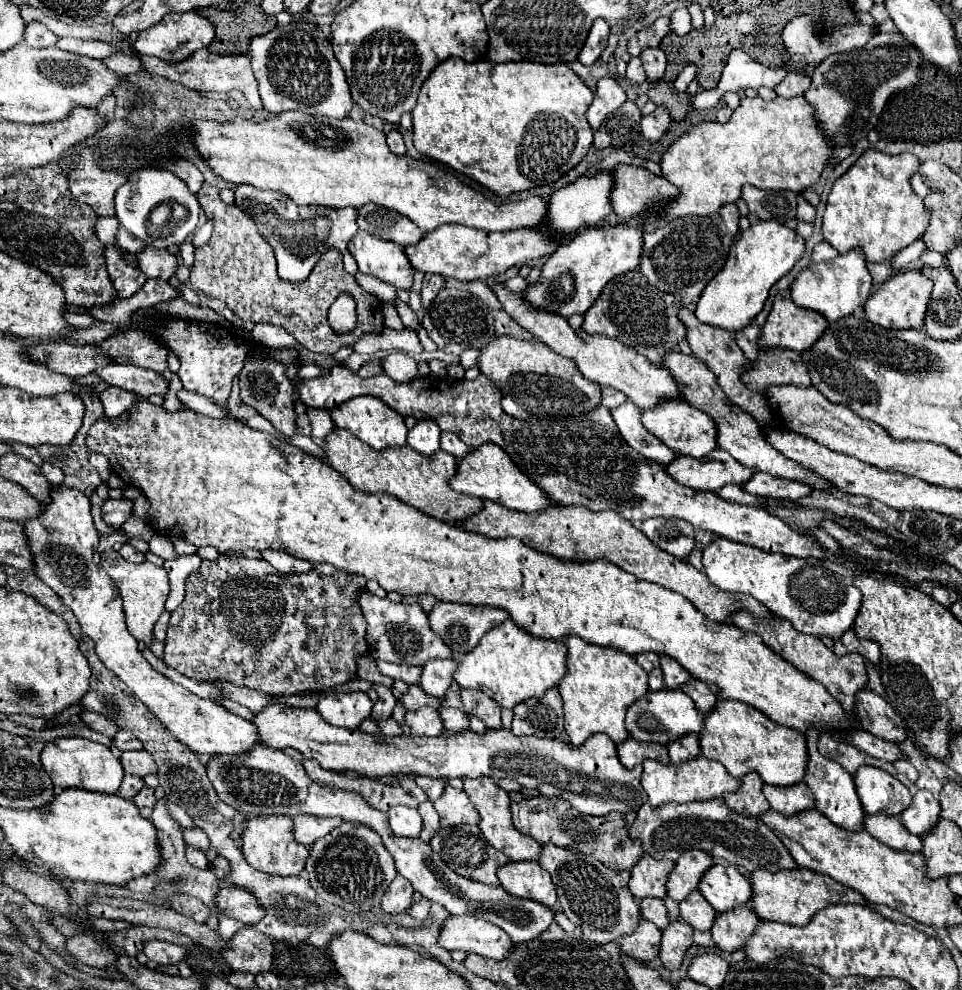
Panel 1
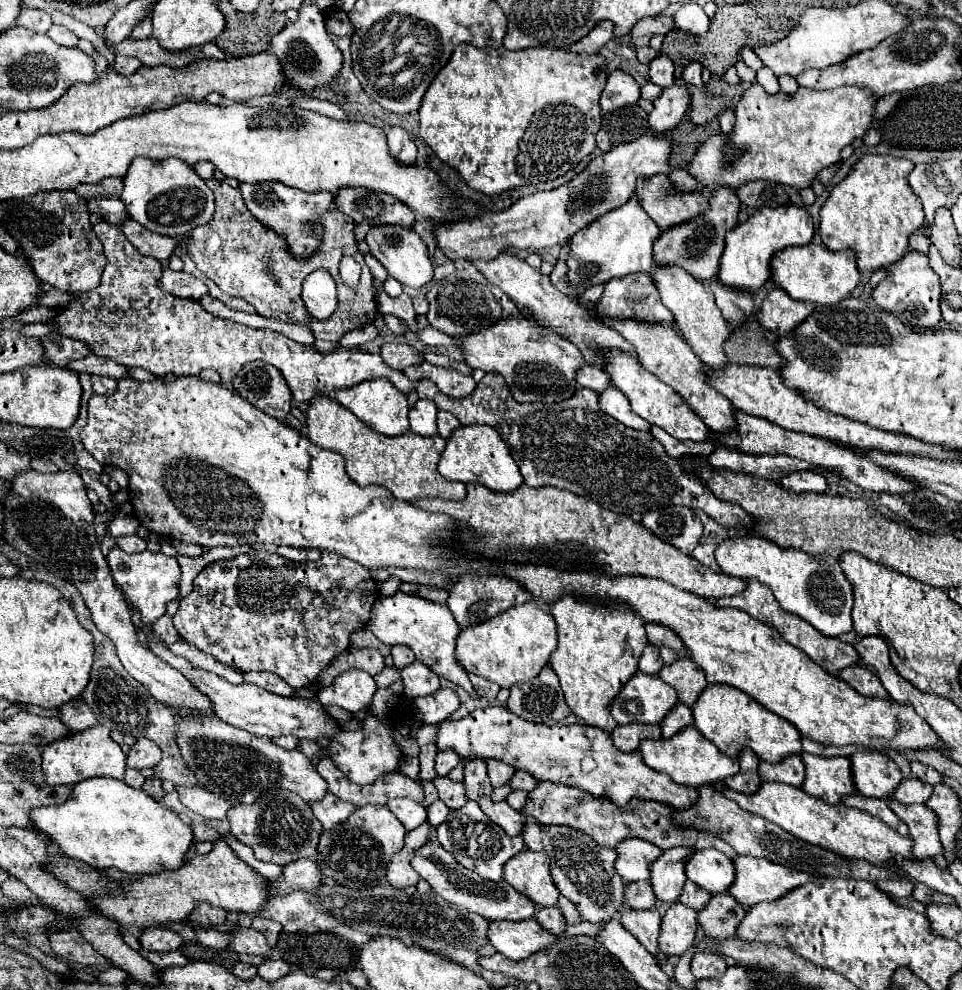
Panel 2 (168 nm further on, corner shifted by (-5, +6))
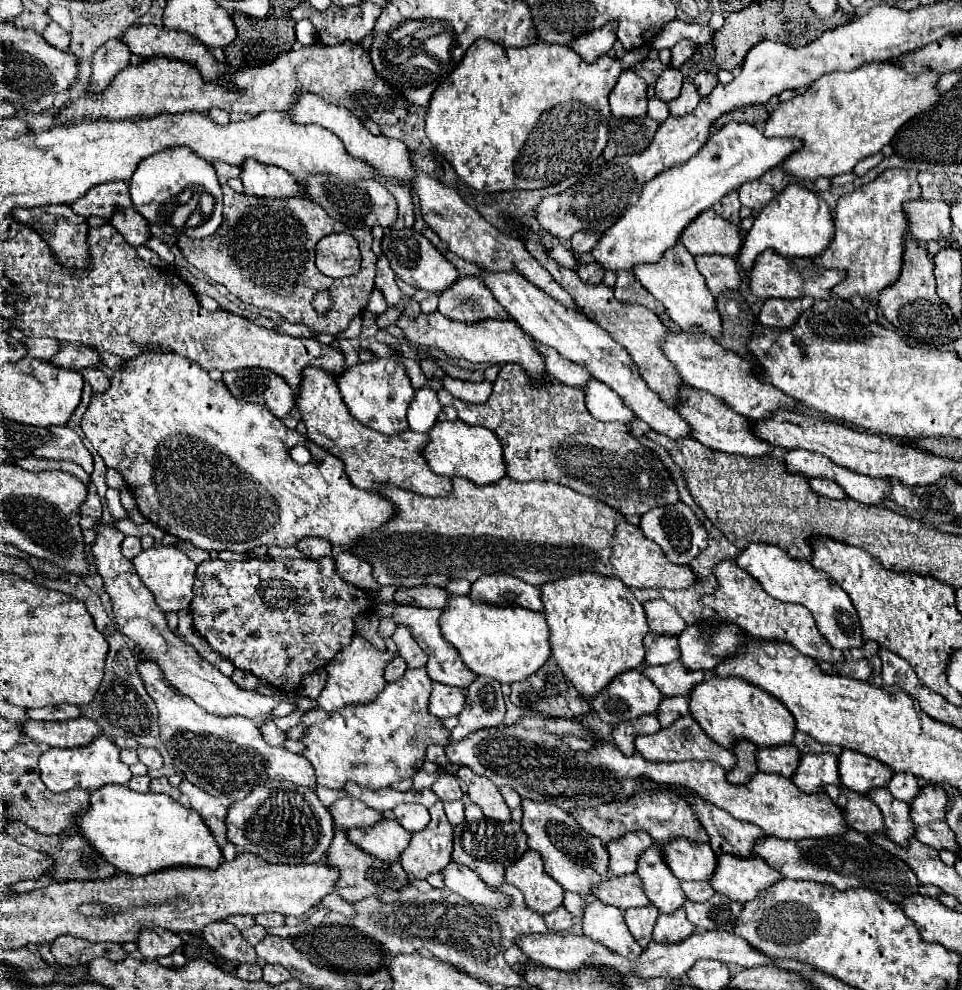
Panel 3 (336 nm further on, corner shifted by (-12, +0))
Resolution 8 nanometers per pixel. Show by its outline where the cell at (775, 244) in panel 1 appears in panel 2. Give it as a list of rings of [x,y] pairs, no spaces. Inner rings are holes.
[[[791,201],[775,209],[757,209],[745,223],[737,225],[727,233],[725,251],[719,265],[719,279],[735,289],[755,293],[771,277],[769,269],[771,257],[785,247],[809,245],[813,241],[813,235],[815,235],[815,223],[811,215],[807,213],[807,209],[797,207]]]

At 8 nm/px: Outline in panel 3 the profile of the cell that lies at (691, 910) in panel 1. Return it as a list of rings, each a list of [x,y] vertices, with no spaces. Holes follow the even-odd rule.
[[[686,881],[686,883],[680,883],[680,885],[682,885],[686,897],[694,903],[706,903],[714,895],[714,889],[710,887],[710,883],[690,883],[690,881]]]

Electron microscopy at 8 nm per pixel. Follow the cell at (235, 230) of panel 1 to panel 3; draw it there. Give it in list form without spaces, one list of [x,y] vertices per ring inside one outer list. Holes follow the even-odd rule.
[[[228,185],[222,187],[222,193],[224,193],[224,221],[214,235],[206,237],[206,239],[190,239],[186,235],[178,237],[178,247],[182,249],[182,253],[190,265],[194,265],[198,271],[208,275],[214,283],[224,285],[240,301],[262,307],[262,309],[276,311],[284,321],[302,323],[302,325],[310,327],[314,333],[328,333],[328,335],[336,337],[348,329],[348,325],[354,317],[362,315],[362,311],[368,305],[368,297],[374,289],[376,261],[378,261],[370,249],[372,247],[370,227],[360,227],[360,229],[346,227],[346,225],[330,219],[330,215],[320,205],[312,203],[308,197],[294,197],[294,199],[288,199],[286,203],[278,203],[278,199],[252,199],[250,195],[234,193]],[[342,231],[350,233],[358,241],[360,253],[362,253],[362,265],[360,265],[360,271],[356,275],[332,279],[332,277],[322,275],[316,269],[314,247],[322,237],[332,235],[332,233],[342,233]],[[320,289],[328,289],[332,293],[334,307],[328,315],[318,315],[312,309],[312,297]]]

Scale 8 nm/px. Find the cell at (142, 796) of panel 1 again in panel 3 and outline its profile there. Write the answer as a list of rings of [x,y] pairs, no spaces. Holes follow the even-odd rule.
[[[156,777],[156,779],[152,779],[152,783],[150,783],[150,791],[152,793],[164,793],[164,795],[168,795],[168,797],[172,797],[172,799],[180,799],[180,789],[176,789],[176,787],[172,787],[170,783],[168,783],[168,779],[166,777]]]

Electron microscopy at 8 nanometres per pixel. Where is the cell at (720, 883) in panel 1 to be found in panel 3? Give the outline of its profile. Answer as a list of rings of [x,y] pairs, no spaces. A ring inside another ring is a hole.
[[[674,839],[662,851],[670,871],[680,881],[710,881],[718,865],[718,857],[708,843]]]

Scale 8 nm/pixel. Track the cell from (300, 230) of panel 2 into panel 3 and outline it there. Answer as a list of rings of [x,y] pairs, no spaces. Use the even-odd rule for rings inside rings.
[[[246,163],[240,179],[244,181],[244,193],[266,199],[290,199],[306,197],[306,189],[280,167],[264,167],[262,163]]]

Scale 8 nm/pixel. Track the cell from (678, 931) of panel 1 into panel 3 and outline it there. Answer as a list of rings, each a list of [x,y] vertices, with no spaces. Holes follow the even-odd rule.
[[[676,909],[670,915],[660,915],[656,929],[654,929],[654,939],[658,943],[682,943],[694,933],[694,925],[686,919],[684,909]]]

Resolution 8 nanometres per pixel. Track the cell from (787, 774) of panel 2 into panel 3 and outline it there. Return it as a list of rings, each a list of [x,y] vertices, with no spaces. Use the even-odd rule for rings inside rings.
[[[794,745],[772,747],[770,751],[758,749],[756,763],[758,763],[758,769],[764,773],[776,773],[780,777],[790,779],[800,765],[800,751]]]

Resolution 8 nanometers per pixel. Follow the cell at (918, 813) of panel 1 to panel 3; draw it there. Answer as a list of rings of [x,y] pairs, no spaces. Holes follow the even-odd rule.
[[[896,773],[894,779],[890,779],[890,783],[888,783],[888,791],[890,791],[896,799],[910,803],[912,799],[916,799],[916,797],[920,795],[922,785],[920,785],[920,781],[918,781],[914,775]]]

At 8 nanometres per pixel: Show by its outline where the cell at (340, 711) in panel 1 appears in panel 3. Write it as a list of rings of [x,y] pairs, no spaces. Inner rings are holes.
[[[354,635],[352,643],[348,647],[344,647],[334,661],[330,661],[330,665],[326,665],[328,671],[328,681],[324,691],[320,693],[318,707],[324,711],[336,711],[348,705],[364,705],[370,703],[378,697],[378,691],[384,689],[386,681],[384,681],[384,667],[390,661],[390,653],[388,651],[378,651],[374,649],[362,635]]]

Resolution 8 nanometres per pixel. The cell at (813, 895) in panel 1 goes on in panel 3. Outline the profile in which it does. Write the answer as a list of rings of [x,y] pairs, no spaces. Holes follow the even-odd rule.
[[[722,853],[718,855],[718,871],[714,871],[710,885],[730,901],[744,905],[754,901],[762,891],[766,891],[780,879],[782,875],[758,855],[738,857]]]

